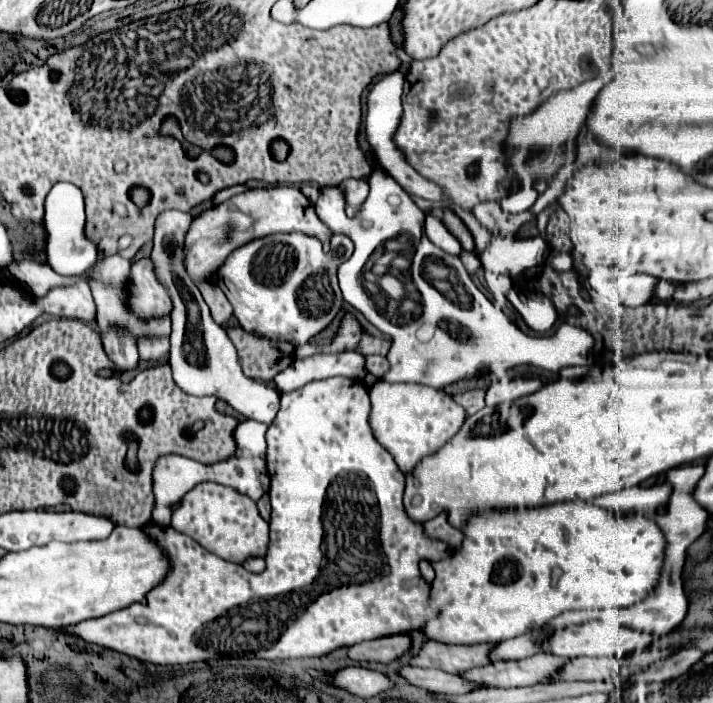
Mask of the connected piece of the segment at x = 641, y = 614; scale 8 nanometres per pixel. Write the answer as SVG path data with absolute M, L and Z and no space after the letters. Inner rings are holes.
M666 536L666 564L662 566L662 578L658 582L658 586L654 586L654 590L650 592L648 598L644 598L642 602L636 602L634 606L622 608L618 622L622 626L634 628L638 632L646 632L652 636L666 636L670 630L674 630L688 614L688 596L686 590L682 586L682 568L684 568L684 560L686 560L686 542L682 540L670 540L670 536Z

